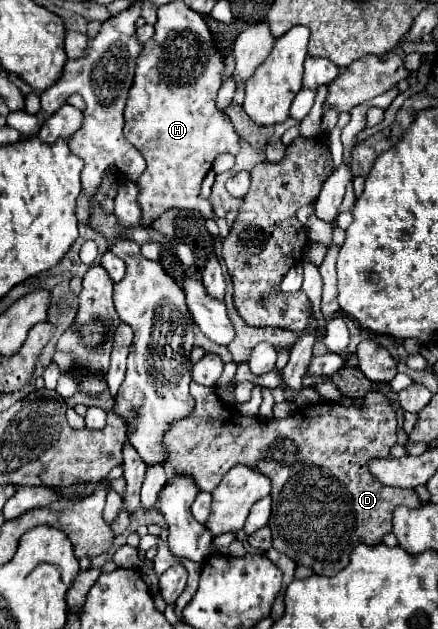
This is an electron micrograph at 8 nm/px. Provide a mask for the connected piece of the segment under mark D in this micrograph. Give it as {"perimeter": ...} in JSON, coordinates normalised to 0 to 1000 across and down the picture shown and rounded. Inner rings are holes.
{"perimeter":[[[447,607],[434,610],[434,626],[447,636],[443,655],[425,668],[397,671],[374,693],[379,712],[388,715],[388,728],[374,738],[379,760],[388,763],[388,757],[438,757],[457,779],[484,782],[507,757],[543,738],[607,754],[607,760],[616,760],[621,766],[616,792],[626,817],[616,817],[612,827],[612,836],[621,843],[621,868],[662,884],[676,897],[717,903],[721,913],[772,913],[781,903],[790,903],[795,884],[813,865],[868,865],[877,849],[895,846],[895,814],[904,804],[922,801],[932,808],[954,808],[963,801],[945,779],[881,773],[840,747],[845,731],[895,728],[890,715],[904,706],[904,661],[895,642],[877,626],[840,623],[826,652],[785,649],[763,639],[731,639],[689,645],[658,665],[607,671],[589,661],[553,661],[534,649],[502,639],[498,626],[484,617],[452,614]]]}

